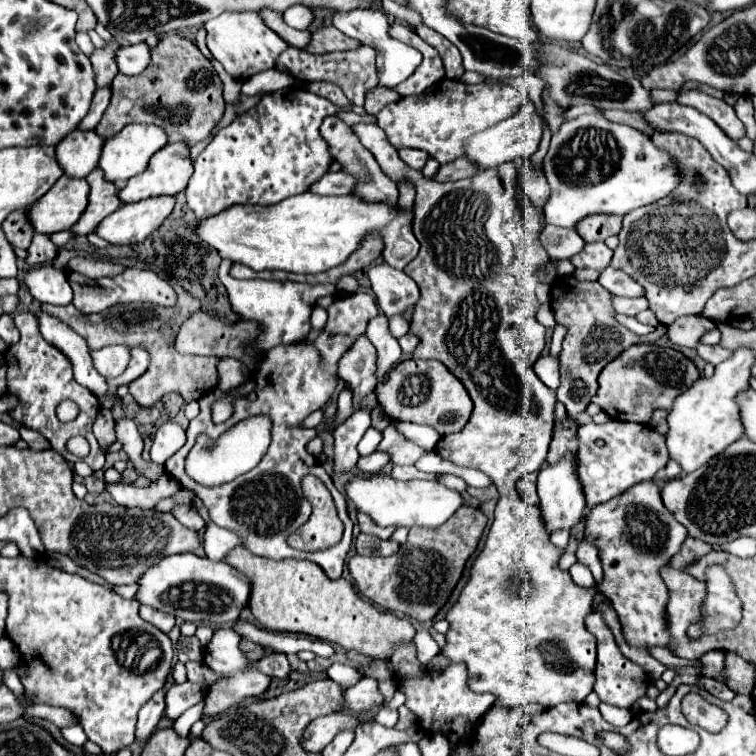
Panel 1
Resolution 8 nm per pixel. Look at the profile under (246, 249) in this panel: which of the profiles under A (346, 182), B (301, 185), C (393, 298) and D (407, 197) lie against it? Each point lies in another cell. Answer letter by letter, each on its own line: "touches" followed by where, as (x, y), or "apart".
A: touches (328, 195)
B: touches (251, 203)
C: touches (392, 266)
D: touches (403, 209)

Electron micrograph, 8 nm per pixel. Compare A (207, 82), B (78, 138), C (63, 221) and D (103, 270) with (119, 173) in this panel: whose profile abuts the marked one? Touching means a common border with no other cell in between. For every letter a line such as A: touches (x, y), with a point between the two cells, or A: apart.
A: touches (142, 123)
B: touches (100, 153)
C: apart
D: apart

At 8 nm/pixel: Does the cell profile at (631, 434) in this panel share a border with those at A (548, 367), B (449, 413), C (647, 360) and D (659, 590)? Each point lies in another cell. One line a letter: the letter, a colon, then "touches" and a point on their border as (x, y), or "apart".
A: apart
B: apart
C: touches (630, 421)
D: touches (621, 493)

